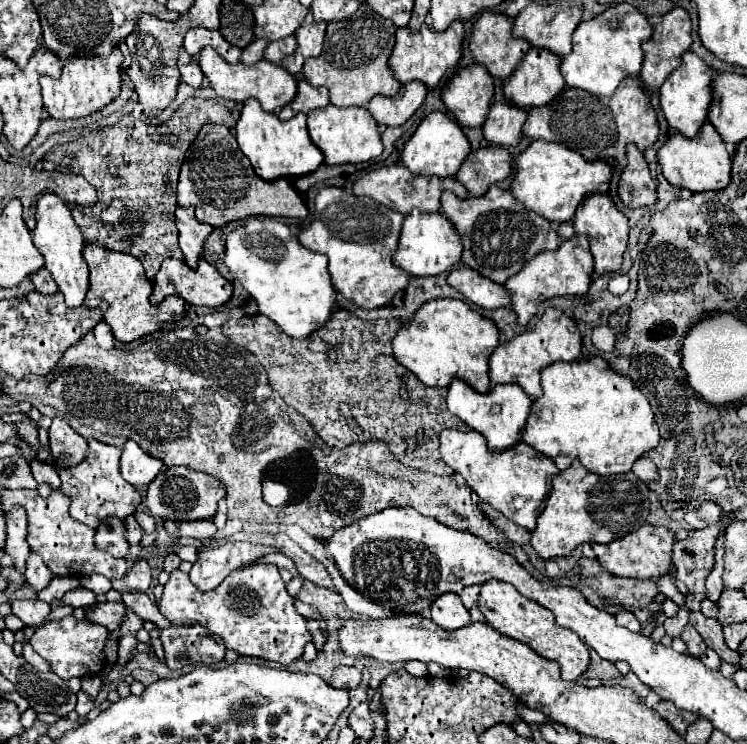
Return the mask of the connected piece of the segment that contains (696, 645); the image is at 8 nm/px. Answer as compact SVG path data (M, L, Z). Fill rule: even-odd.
M687 626L687 630L683 630L681 638L683 638L685 644L687 644L687 652L693 654L693 656L701 656L703 650L707 648L705 642L703 642L703 638L699 636L699 632L697 632L693 626Z

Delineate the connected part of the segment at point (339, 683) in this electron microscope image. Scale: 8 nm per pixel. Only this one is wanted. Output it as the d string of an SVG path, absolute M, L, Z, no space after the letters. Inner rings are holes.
M337 666L333 670L333 678L331 678L331 686L335 688L347 688L347 690L355 690L361 682L361 670L355 666Z

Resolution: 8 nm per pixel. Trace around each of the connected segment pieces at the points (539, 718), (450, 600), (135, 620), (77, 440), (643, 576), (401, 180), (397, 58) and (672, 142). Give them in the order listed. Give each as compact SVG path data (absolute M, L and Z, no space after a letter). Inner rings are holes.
M521 702L518 703L517 710L521 719L528 724L538 725L547 720L547 718L542 712L539 712L538 710L530 709L525 705L523 705Z
M445 594L433 602L431 620L443 630L459 630L469 624L469 612L457 594Z
M127 608L127 610L125 610L123 624L121 624L121 636L125 636L125 634L135 634L135 632L141 630L141 628L143 628L143 620L141 620L131 608Z
M53 418L53 424L49 428L49 446L51 456L59 468L77 466L83 462L89 448L87 440L79 436L63 418Z
M643 524L637 532L631 532L629 536L621 540L613 540L611 544L592 543L591 548L597 556L597 560L603 564L603 568L621 578L635 578L635 580L651 580L659 578L667 572L671 566L671 550L673 550L675 534L667 528L657 528L651 524Z
M383 166L379 170L367 172L365 176L361 176L355 182L353 194L357 194L357 196L371 196L377 202L381 202L381 204L385 204L391 210L397 210L401 214L409 214L413 208L419 208L421 212L439 212L439 208L441 208L441 194L445 190L445 182L447 182L447 190L453 190L459 198L467 198L469 196L465 186L459 180L455 180L455 178L413 176L405 166Z
M457 20L453 22L445 32L433 32L427 26L423 26L415 36L409 34L409 28L397 28L397 42L393 48L393 54L389 56L389 68L393 76L401 84L409 84L413 80L423 82L427 88L435 88L443 74L457 66L463 54L463 40L465 40L465 30L463 24Z
M703 124L695 138L685 138L683 134L673 134L665 146L659 150L661 172L669 184L677 188L687 188L691 192L723 190L731 182L731 156L725 150L725 142L713 128L713 124Z

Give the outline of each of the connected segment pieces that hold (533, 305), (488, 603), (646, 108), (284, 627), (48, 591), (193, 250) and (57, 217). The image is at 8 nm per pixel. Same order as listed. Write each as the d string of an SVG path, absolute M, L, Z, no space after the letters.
M575 234L571 240L563 240L557 252L543 252L541 256L535 256L517 272L517 276L511 276L505 286L513 294L513 310L517 312L517 324L525 326L535 314L537 306L549 298L557 296L583 296L589 290L593 274L593 256L589 252L589 240L583 234Z
M489 580L481 586L481 594L479 594L477 602L491 628L501 632L503 636L509 636L509 638L515 638L515 640L527 644L533 652L537 652L545 660L557 662L561 666L563 680L577 680L587 670L589 648L577 638L575 632L557 626L555 616L547 608L543 608L541 604L519 594L515 586L511 586L507 582L499 582L499 580L497 582Z
M627 76L619 84L613 98L611 96L595 96L595 94L589 94L585 90L577 90L577 88L565 88L547 106L529 108L527 122L523 124L523 134L533 138L533 140L543 138L547 142L565 144L567 148L571 148L571 150L579 152L581 156L585 156L585 160L609 160L609 158L623 158L625 152L627 152L629 142L637 144L637 148L641 148L641 150L653 146L657 142L657 136L659 136L659 122L657 122L657 114L651 106L649 94L647 94L641 78L639 76Z
M253 564L233 570L221 586L211 592L195 588L185 572L173 570L159 600L159 610L175 626L205 626L211 636L223 640L227 650L235 650L241 656L279 662L283 666L301 658L305 644L313 640L305 616L295 610L295 598L289 596L273 564Z
M75 576L53 578L51 584L37 594L37 598L43 600L43 602L47 602L47 604L51 604L51 602L55 602L55 600L61 600L67 590L73 590L73 588L77 588L77 586L79 586L79 580L77 580Z
M179 206L175 210L175 216L177 216L177 228L179 228L179 246L185 254L185 264L189 268L197 268L197 262L201 260L201 254L203 254L205 240L213 232L213 228L199 222L195 218L193 208Z
M45 194L39 198L35 218L37 218L37 228L31 234L33 234L33 242L35 242L37 250L45 258L45 268L51 272L53 280L59 286L59 292L65 296L65 304L69 308L77 308L83 304L85 294L89 290L89 268L81 254L83 246L85 246L81 230L77 228L69 206L61 200L57 200L57 196L53 196L53 194Z

